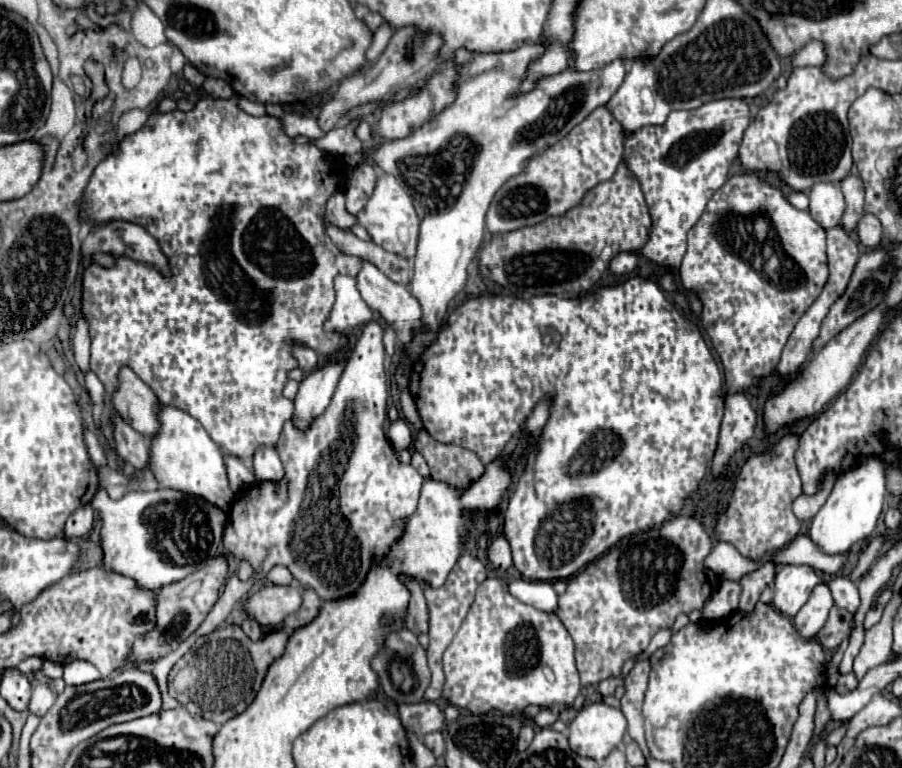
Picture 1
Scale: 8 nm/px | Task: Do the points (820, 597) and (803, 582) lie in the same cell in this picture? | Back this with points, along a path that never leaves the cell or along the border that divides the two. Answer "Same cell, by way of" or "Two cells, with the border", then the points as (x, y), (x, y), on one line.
Two cells, with the border (792, 619), (805, 605), (813, 588), (816, 588), (816, 585), (822, 582), (823, 577)

